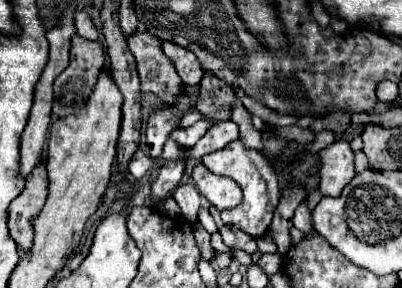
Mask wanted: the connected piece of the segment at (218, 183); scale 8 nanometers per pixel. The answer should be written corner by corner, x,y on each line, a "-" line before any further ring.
198,163
194,167
192,179
200,193
220,211
236,207
242,201
242,189
238,187
238,183
230,177
214,175
210,169
206,169
204,163

